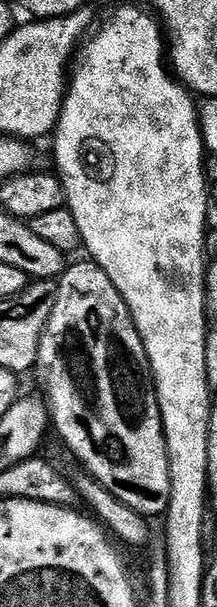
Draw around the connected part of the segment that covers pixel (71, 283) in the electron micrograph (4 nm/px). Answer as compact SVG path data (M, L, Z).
M86 261L75 262L72 266L70 263L62 271L58 279L59 286L57 282L45 314L39 351L35 354L33 366L39 369L39 382L43 385L42 393L49 407L53 430L63 437L64 444L83 461L82 467L134 510L148 512L158 506L160 509L160 499L158 502L151 498L151 494L166 496L171 493L169 456L145 344L113 280L109 280L109 276L96 262Z

